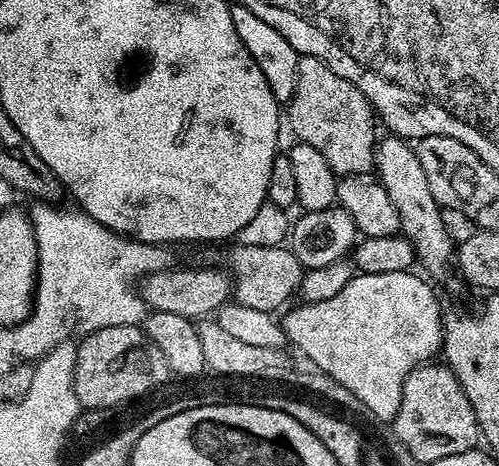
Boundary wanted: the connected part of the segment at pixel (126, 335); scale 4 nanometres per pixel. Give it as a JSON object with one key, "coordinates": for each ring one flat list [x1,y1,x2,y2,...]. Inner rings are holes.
{"coordinates":[[136,325,103,327,82,337,77,347,73,386,79,403,89,411,99,408,116,410,136,397,170,380,169,364,159,347]]}

